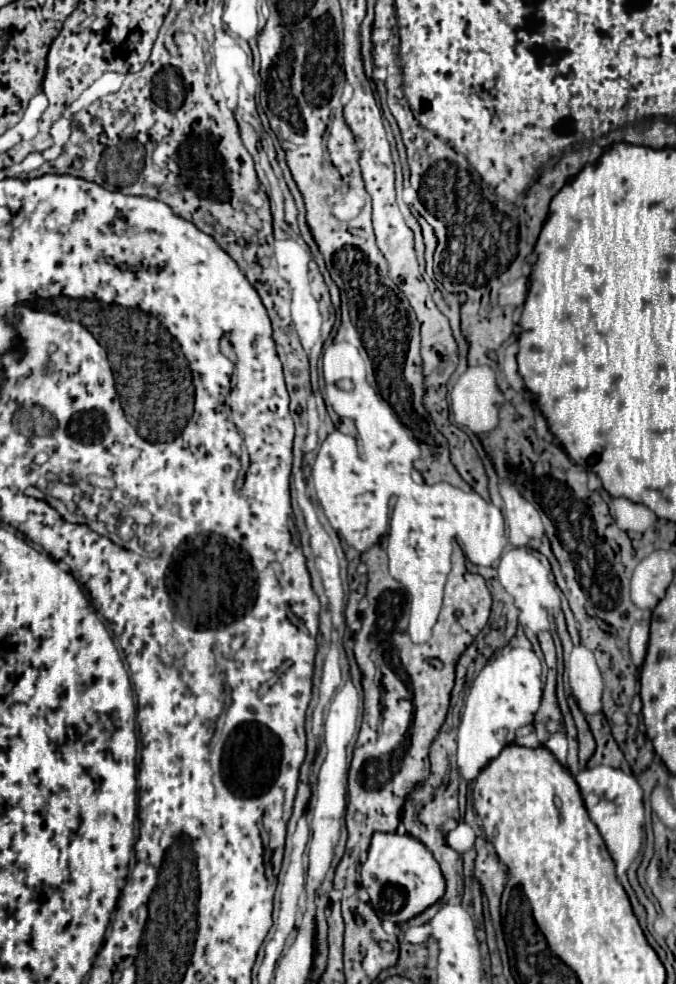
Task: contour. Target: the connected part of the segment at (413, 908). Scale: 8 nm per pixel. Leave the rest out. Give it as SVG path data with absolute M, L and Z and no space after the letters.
M398 833L372 835L368 857L360 867L360 883L368 891L370 905L376 915L396 925L420 915L426 907L436 903L446 889L440 865L436 863L432 853L412 835Z

